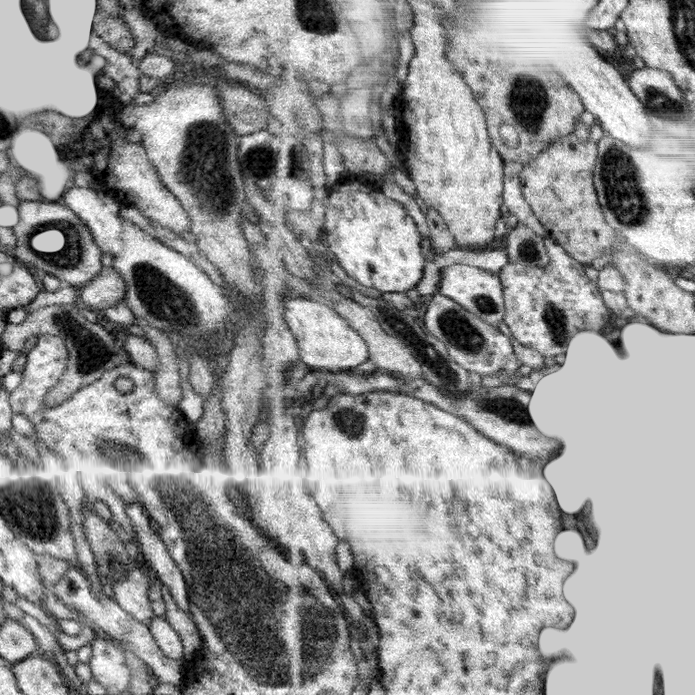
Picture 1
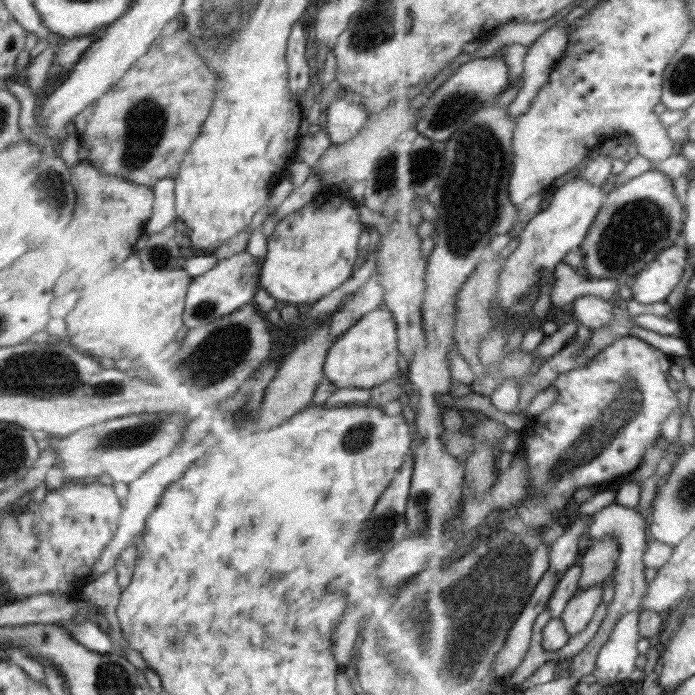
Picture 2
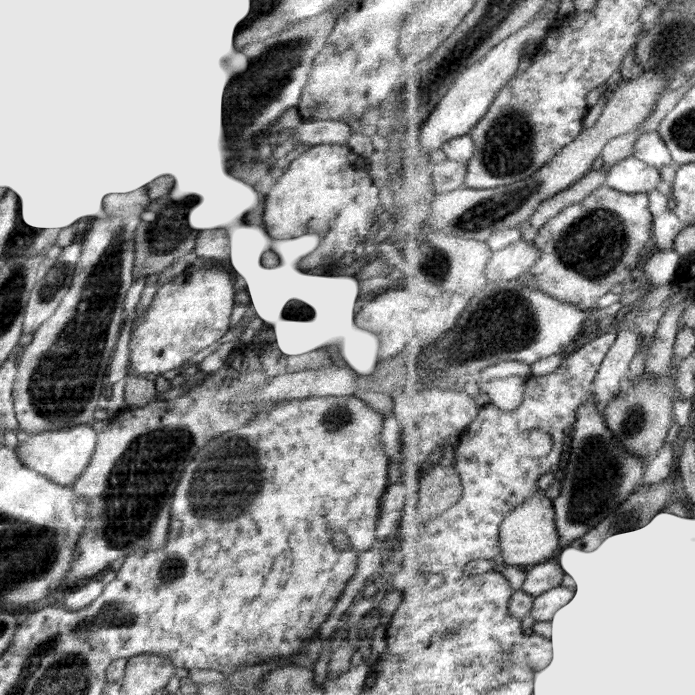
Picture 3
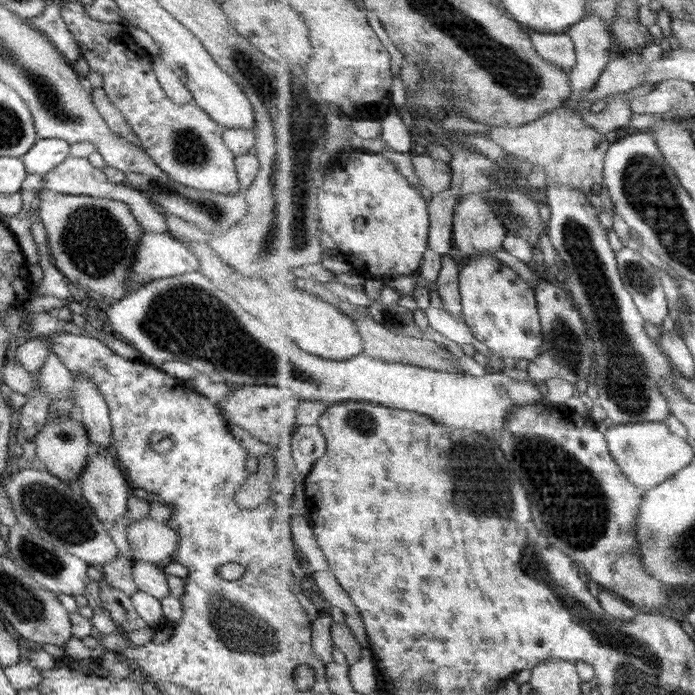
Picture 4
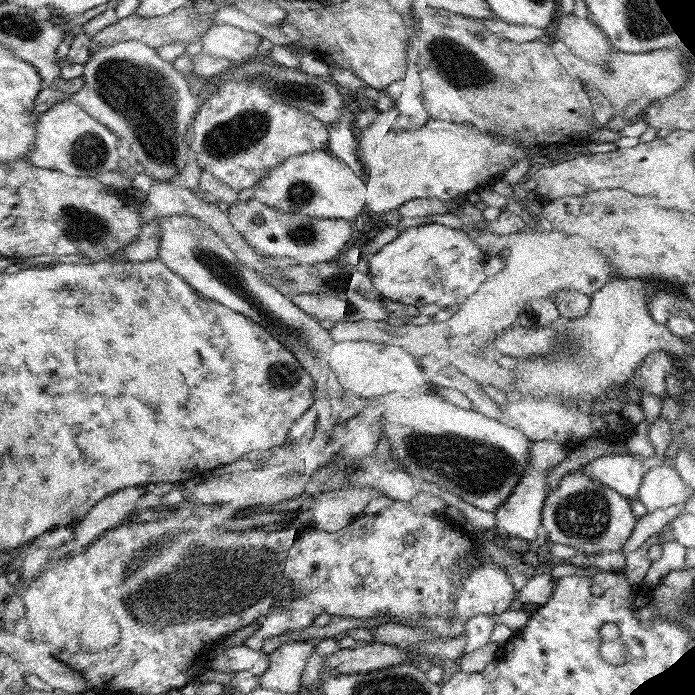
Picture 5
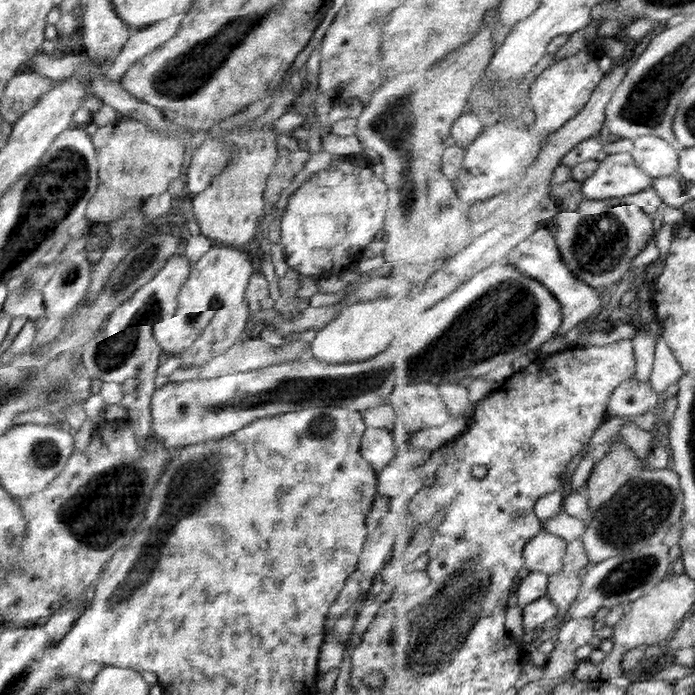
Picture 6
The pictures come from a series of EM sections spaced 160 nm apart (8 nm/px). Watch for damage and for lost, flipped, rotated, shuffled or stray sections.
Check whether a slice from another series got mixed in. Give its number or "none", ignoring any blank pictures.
none

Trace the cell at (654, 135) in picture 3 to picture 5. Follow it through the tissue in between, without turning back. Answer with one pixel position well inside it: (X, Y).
(660, 488)

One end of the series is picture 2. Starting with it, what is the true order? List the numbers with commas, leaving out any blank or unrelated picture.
2, 1, 5, 6, 4, 3

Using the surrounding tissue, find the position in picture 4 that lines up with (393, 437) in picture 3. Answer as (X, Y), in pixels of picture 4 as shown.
(301, 437)

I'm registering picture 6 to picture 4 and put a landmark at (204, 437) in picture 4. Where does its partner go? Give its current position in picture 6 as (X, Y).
(479, 440)

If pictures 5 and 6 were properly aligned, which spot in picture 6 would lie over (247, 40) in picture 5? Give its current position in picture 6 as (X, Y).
(81, 270)

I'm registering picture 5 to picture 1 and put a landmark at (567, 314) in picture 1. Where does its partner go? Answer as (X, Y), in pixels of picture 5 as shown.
(240, 111)

